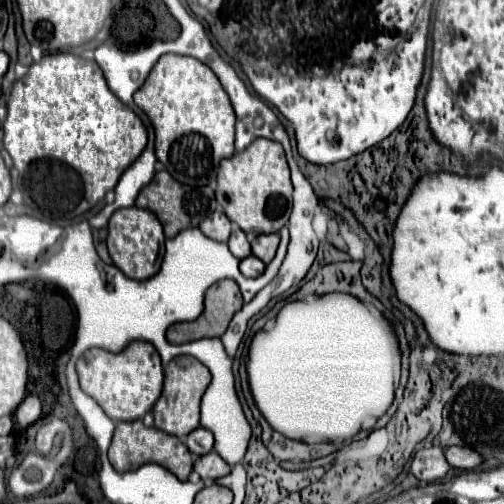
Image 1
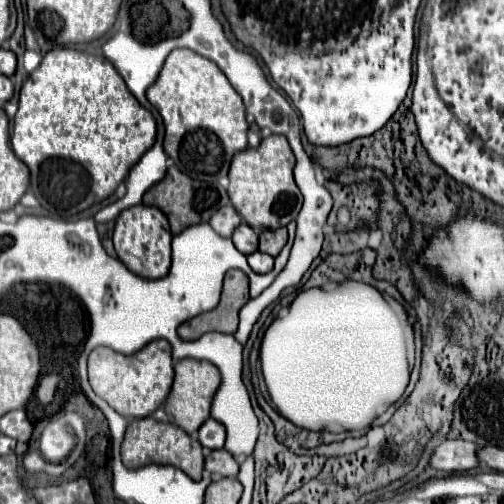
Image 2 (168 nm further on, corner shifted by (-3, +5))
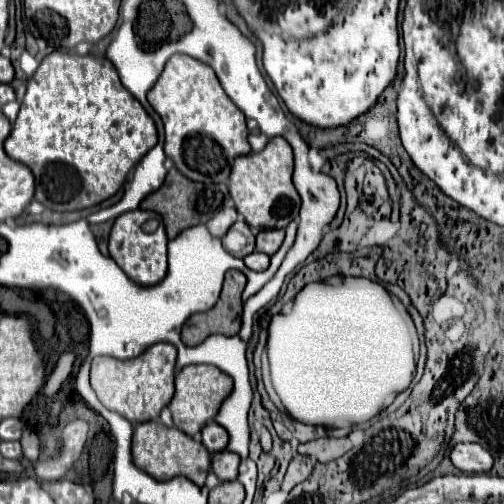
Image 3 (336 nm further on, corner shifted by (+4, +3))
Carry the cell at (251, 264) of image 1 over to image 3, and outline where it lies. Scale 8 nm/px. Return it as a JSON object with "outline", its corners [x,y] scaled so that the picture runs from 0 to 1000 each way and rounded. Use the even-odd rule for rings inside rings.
{"outline":[[[500,500],[500,504],[492,504],[492,508],[484,512],[484,520],[488,520],[488,528],[492,528],[496,536],[528,536],[532,524],[536,524],[536,512],[532,512],[528,504]]]}

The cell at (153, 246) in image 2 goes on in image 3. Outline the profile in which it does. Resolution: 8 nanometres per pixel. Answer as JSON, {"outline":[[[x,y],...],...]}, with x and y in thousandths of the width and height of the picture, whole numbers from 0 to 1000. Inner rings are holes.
{"outline":[[[262,417],[230,433],[222,460],[218,460],[218,508],[226,520],[246,536],[246,544],[278,563],[278,567],[302,567],[313,563],[329,548],[329,456],[321,429],[294,417]]]}

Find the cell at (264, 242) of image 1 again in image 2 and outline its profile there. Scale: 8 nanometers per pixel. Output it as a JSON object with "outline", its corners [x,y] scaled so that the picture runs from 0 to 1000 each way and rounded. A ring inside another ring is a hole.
{"outline":[[[554,452],[554,456],[522,456],[514,464],[514,496],[538,504],[542,512],[558,500],[558,492],[569,480],[569,452]]]}

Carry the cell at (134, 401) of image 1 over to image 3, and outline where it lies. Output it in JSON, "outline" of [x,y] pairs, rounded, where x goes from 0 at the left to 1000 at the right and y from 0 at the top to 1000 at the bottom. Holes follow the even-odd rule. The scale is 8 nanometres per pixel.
{"outline":[[[313,679],[298,687],[286,702],[262,714],[230,714],[194,706],[183,714],[179,762],[194,794],[214,810],[258,837],[294,837],[313,833],[317,813],[333,806],[345,786],[345,726],[349,726],[349,690],[333,679]]]}

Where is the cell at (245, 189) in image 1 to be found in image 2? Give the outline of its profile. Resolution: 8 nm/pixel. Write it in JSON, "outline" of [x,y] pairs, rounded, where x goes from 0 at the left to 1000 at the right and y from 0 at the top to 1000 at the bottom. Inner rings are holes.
{"outline":[[[530,270],[510,294],[470,302],[454,329],[454,393],[478,433],[502,452],[550,456],[589,433],[597,417],[597,381],[581,357],[585,310],[565,270]]]}

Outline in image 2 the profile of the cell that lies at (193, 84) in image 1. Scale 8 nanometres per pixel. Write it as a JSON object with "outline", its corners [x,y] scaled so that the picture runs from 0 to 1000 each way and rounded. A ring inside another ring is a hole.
{"outline":[[[343,99],[331,111],[308,167],[292,179],[292,198],[315,218],[323,234],[323,246],[327,246],[323,294],[363,345],[403,361],[435,361],[438,353],[450,349],[462,306],[470,306],[474,298],[486,298],[490,290],[494,250],[486,242],[482,198],[450,163],[446,147],[419,119],[403,115],[399,107],[387,107],[383,99]]]}

